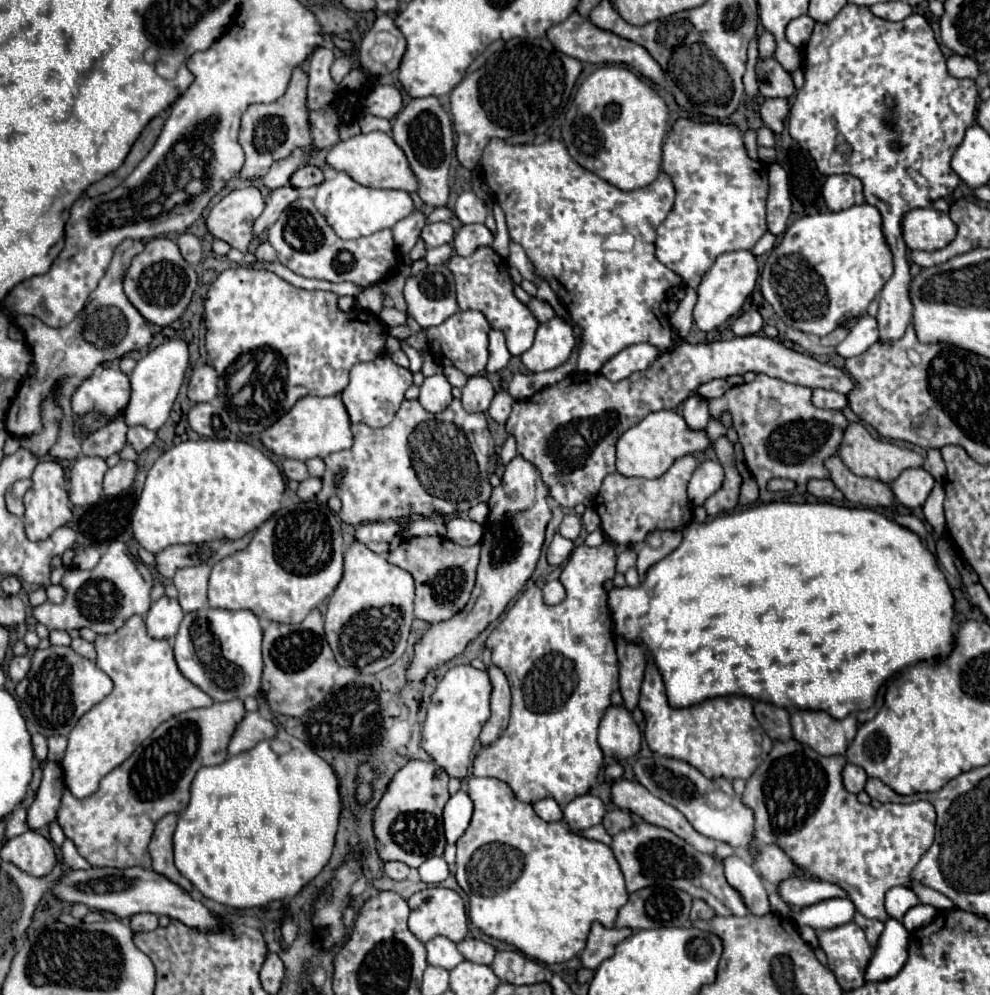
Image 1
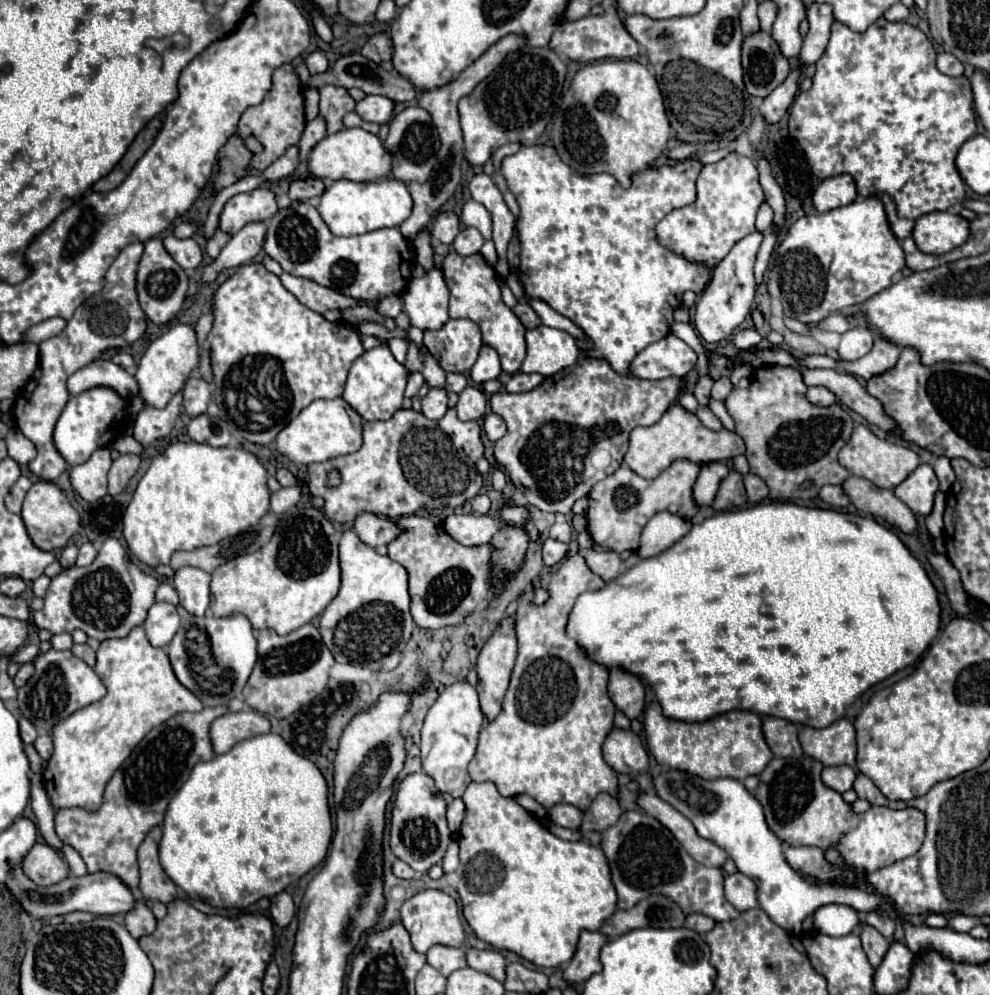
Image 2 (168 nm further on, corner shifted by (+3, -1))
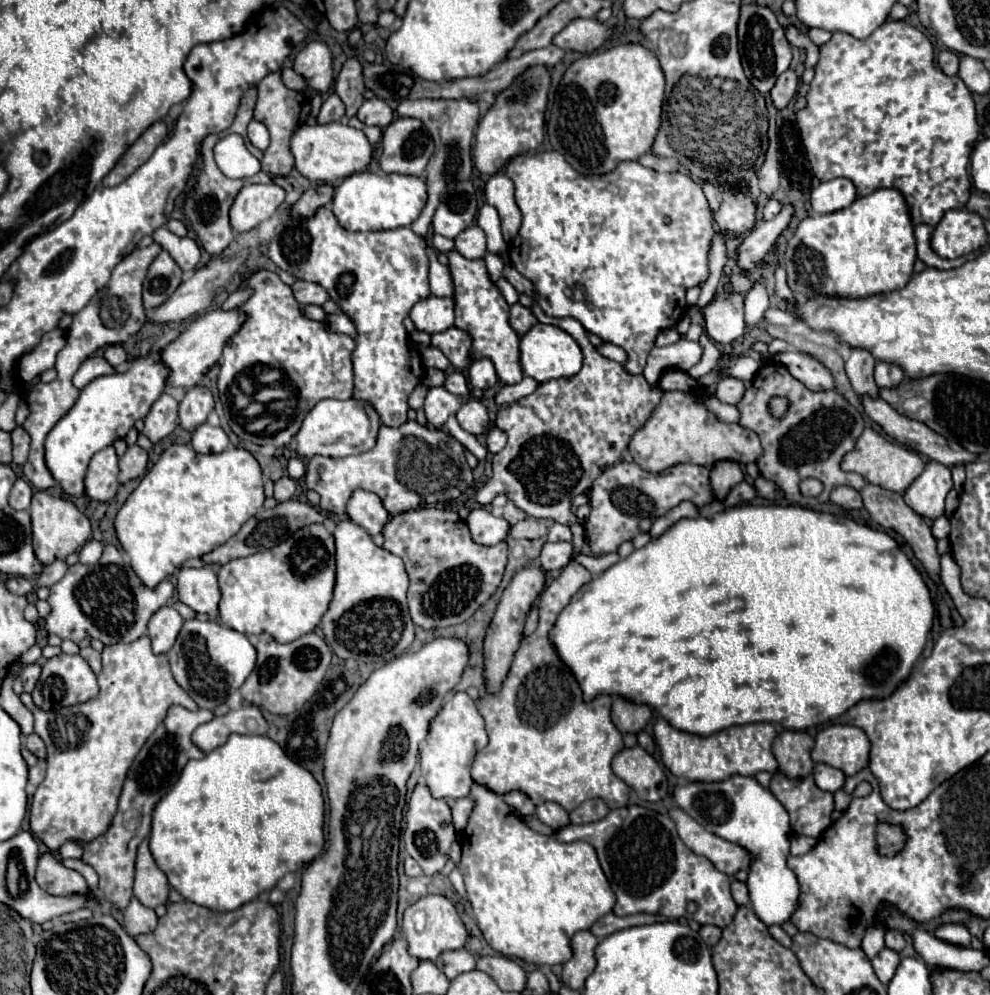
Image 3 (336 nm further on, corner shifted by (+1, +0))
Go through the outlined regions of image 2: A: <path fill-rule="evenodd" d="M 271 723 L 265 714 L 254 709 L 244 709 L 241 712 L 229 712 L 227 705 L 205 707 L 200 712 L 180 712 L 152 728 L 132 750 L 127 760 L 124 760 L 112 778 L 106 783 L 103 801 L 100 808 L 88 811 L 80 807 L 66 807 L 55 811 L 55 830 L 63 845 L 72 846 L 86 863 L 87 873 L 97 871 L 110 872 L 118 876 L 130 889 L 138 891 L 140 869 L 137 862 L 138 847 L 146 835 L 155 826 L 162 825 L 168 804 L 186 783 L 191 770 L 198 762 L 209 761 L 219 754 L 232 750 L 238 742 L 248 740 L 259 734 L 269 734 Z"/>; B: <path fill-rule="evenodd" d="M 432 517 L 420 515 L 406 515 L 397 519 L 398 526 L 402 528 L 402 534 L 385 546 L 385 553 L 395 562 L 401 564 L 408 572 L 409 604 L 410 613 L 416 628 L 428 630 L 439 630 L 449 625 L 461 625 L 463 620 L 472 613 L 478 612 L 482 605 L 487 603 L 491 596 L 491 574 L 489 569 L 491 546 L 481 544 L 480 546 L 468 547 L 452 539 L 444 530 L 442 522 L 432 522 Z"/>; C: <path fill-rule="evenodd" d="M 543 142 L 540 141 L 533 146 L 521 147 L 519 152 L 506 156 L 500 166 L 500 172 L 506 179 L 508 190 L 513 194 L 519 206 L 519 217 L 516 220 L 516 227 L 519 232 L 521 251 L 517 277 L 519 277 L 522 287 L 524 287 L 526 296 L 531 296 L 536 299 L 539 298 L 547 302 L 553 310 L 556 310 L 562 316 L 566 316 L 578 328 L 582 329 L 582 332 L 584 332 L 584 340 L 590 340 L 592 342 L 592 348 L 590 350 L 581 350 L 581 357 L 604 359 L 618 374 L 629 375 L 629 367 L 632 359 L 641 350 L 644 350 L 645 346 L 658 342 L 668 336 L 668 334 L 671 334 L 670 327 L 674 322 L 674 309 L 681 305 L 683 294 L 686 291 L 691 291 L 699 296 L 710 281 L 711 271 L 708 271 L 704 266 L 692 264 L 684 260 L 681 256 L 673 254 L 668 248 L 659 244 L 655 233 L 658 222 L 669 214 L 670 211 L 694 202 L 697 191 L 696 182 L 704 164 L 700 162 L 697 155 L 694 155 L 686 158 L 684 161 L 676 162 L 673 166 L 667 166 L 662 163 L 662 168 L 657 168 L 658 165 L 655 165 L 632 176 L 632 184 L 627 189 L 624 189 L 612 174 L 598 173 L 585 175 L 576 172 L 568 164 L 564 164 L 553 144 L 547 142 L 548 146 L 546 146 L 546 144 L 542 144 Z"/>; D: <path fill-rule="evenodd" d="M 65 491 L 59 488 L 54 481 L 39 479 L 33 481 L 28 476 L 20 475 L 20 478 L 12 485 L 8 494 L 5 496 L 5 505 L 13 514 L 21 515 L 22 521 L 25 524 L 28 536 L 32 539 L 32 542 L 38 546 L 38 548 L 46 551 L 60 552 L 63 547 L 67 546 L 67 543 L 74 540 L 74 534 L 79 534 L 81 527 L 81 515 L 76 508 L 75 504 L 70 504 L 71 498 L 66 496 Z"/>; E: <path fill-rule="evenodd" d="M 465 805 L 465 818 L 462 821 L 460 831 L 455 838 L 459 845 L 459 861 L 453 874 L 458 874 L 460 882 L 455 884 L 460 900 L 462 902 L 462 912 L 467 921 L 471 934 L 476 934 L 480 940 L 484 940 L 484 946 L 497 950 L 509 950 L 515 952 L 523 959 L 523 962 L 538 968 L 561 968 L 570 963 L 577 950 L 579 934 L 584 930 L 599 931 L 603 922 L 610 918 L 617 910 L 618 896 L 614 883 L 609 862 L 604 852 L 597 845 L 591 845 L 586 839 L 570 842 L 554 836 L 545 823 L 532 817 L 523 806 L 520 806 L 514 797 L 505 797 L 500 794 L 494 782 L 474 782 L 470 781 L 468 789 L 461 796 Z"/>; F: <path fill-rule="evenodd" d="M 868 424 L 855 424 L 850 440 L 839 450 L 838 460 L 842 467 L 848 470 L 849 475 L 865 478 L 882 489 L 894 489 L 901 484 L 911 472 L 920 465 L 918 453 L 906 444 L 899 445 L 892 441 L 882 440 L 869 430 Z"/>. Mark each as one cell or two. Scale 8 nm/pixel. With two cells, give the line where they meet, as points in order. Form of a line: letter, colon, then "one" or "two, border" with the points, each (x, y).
A: two, border (228, 712), (220, 715), (209, 726), (209, 737), (213, 750), (217, 754)
B: one
C: one
D: two, border (33, 481), (23, 498), (20, 509), (21, 514)
E: one
F: one

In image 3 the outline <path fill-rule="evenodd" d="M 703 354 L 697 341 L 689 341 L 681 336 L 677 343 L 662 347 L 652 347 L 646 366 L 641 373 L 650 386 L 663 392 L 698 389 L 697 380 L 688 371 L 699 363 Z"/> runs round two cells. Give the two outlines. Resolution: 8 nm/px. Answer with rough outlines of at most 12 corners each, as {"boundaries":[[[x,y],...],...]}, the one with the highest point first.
{"boundaries":[[[697,341],[652,347],[641,373],[659,388],[668,369],[688,372],[703,354]],[[668,369],[660,376],[663,392],[698,389],[688,372]]]}

